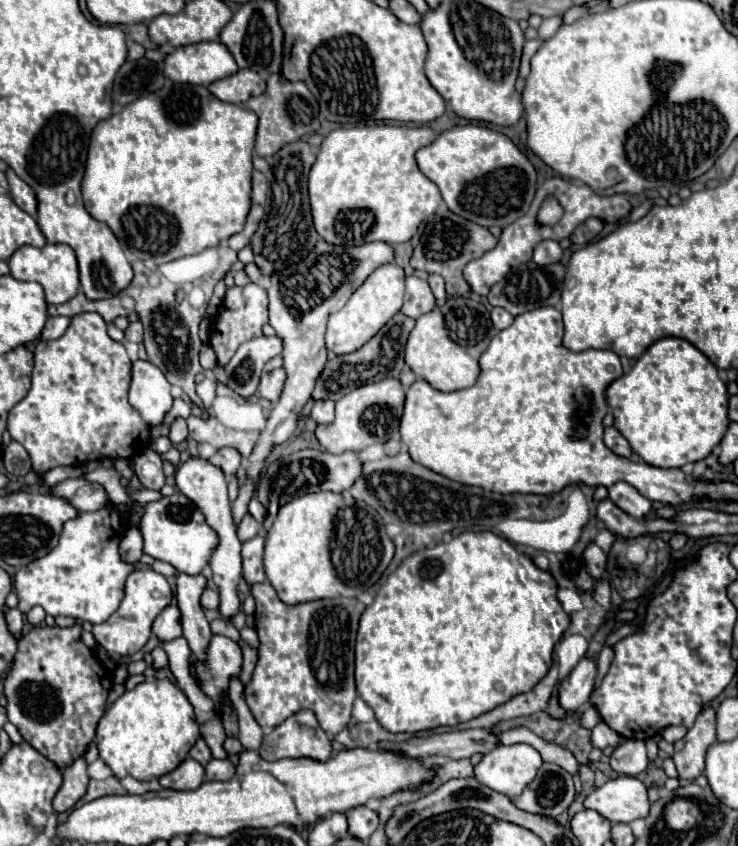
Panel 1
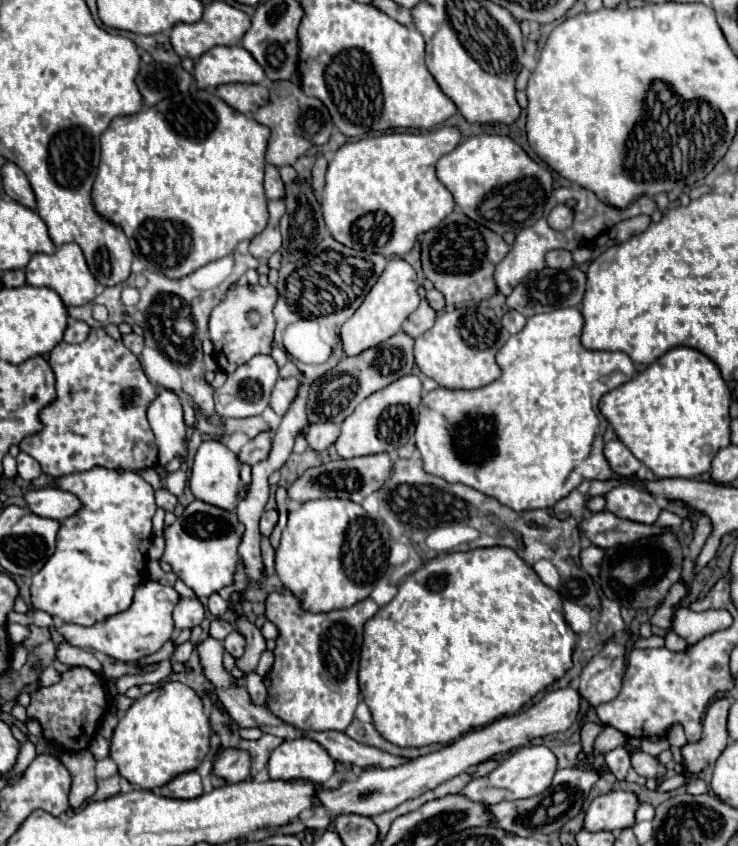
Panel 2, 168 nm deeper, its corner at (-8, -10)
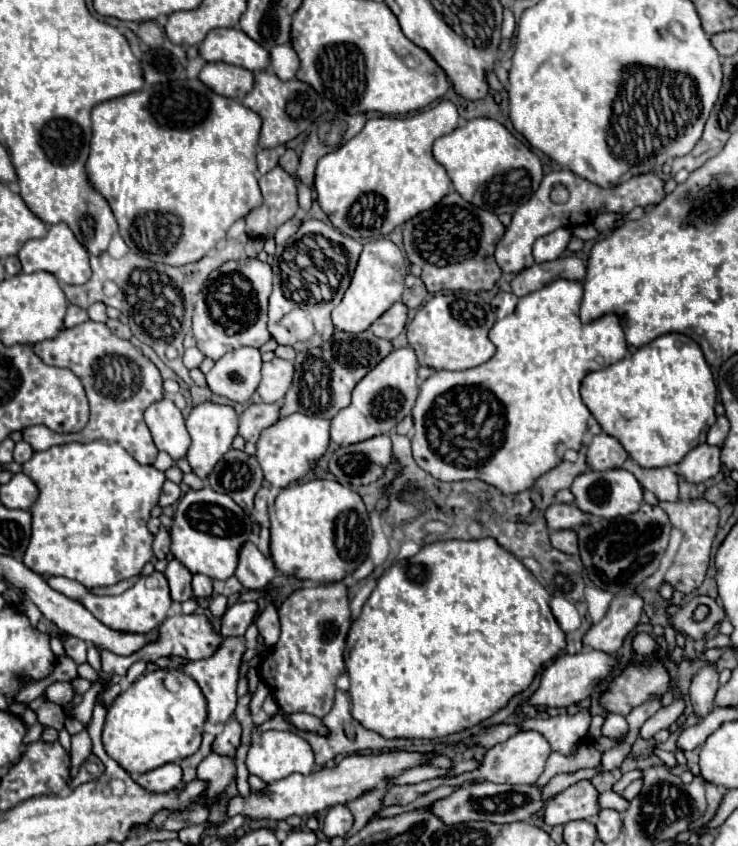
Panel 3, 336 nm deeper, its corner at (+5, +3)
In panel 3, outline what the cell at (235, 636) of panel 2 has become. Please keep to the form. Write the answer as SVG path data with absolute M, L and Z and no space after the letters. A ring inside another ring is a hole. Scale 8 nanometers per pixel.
M241 602L233 604L227 608L225 616L221 618L221 636L243 636L247 626L253 622L257 614L257 604L255 602Z

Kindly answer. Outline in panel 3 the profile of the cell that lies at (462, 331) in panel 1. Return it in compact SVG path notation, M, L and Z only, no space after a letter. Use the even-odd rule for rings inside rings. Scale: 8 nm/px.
M475 292L435 294L417 310L405 332L421 366L433 370L467 370L487 362L495 354L495 346L487 338L495 320L489 302Z

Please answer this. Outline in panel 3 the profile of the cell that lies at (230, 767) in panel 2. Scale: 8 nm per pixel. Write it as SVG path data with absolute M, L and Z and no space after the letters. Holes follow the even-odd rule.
M229 720L225 724L225 730L213 740L213 752L219 756L233 758L241 742L241 726L237 720Z

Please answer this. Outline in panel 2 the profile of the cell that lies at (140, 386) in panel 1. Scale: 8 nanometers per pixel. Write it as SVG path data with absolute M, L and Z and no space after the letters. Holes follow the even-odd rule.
M164 389L148 407L148 423L156 435L156 445L160 451L160 463L168 463L174 457L188 457L186 423L182 415L182 405L176 393Z

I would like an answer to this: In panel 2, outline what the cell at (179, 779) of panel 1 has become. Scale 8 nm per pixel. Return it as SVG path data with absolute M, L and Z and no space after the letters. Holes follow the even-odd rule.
M188 771L182 775L176 775L170 783L166 783L160 793L164 797L172 799L196 799L196 795L202 795L202 781L196 771Z

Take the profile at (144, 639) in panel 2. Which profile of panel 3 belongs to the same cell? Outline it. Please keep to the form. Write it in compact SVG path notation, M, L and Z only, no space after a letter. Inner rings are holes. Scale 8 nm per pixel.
M161 572L141 576L129 590L125 590L119 596L95 596L83 584L71 582L69 578L59 578L59 576L47 578L47 582L53 590L81 602L87 610L91 610L91 614L99 622L103 622L105 626L111 626L111 630L119 630L119 632L127 632L127 634L147 634L151 630L155 630L167 618L167 612L171 606L169 586L167 586L167 580Z

